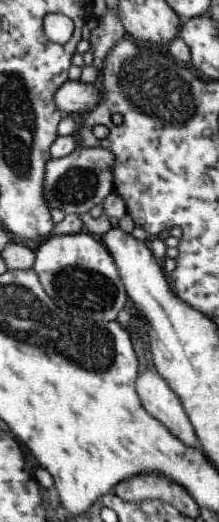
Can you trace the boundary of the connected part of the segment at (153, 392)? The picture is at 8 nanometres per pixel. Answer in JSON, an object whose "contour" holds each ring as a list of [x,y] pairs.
{"contour":[[[158,372],[138,375],[134,389],[144,410],[165,425],[172,435],[190,448],[199,448],[194,426],[184,411],[182,401]]]}

